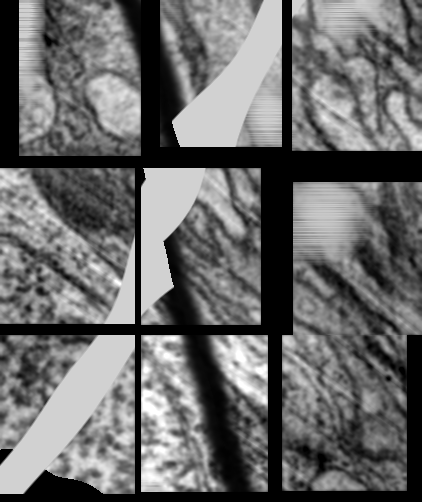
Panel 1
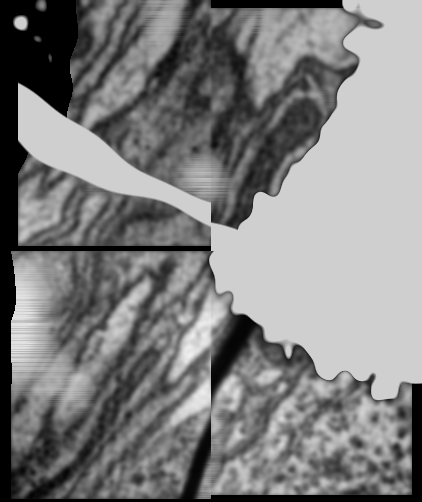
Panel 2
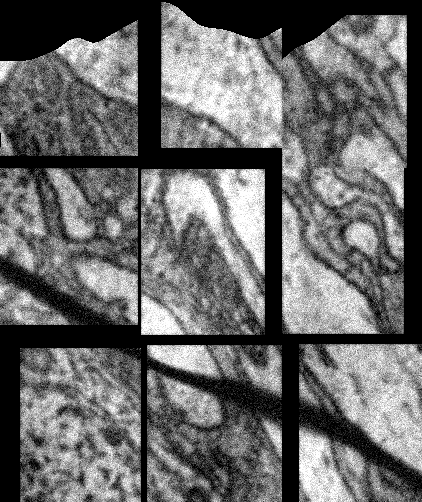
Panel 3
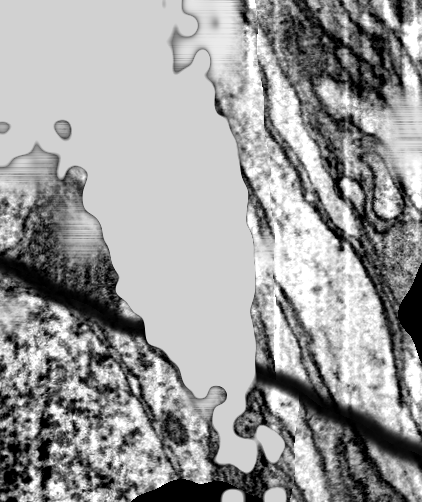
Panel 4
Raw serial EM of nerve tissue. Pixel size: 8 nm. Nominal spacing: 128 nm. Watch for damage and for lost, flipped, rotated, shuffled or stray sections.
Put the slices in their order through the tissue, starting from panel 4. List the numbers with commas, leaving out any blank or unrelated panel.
4, 3, 2, 1

